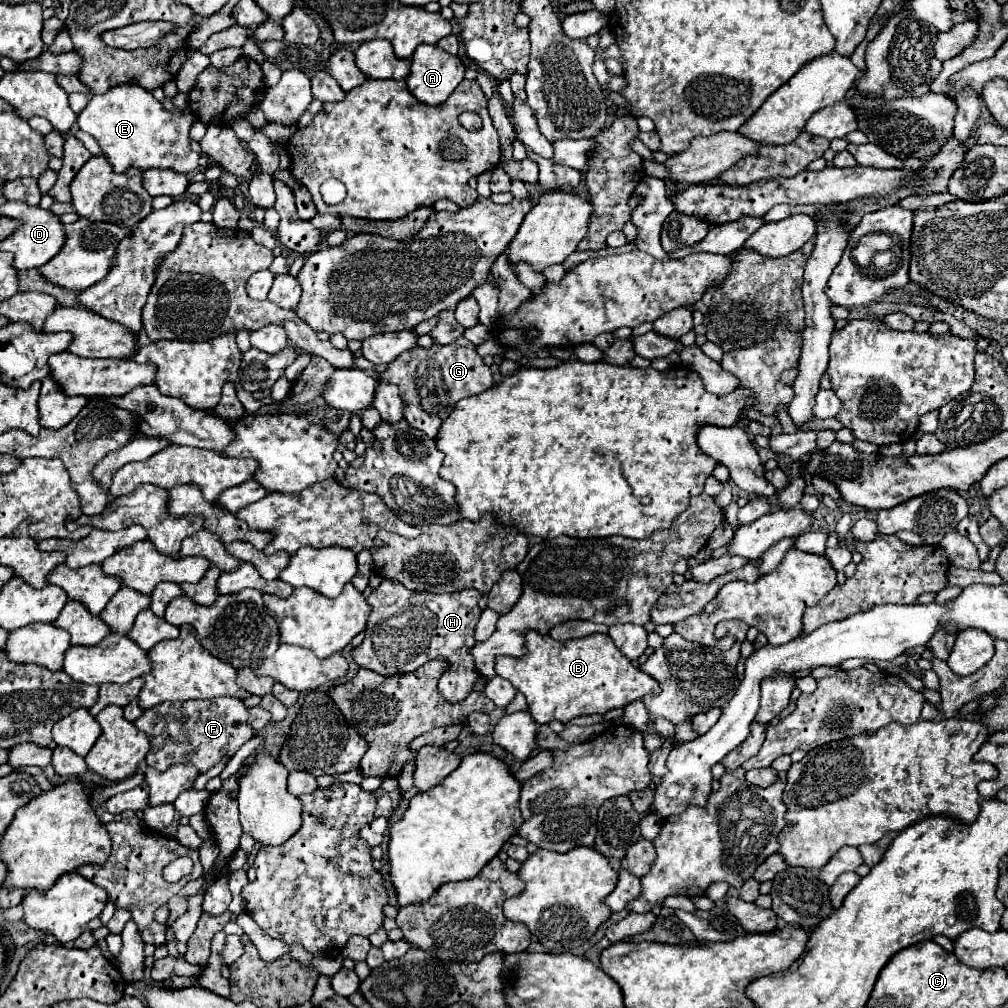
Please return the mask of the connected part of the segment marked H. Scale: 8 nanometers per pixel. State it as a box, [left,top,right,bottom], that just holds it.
[352,580,480,702]

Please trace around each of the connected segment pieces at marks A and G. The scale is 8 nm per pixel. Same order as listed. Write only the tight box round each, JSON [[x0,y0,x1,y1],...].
[[406,44,464,106],[382,336,492,438]]

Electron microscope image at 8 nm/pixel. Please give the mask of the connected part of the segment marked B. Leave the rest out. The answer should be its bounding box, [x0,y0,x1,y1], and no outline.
[496,632,660,724]

